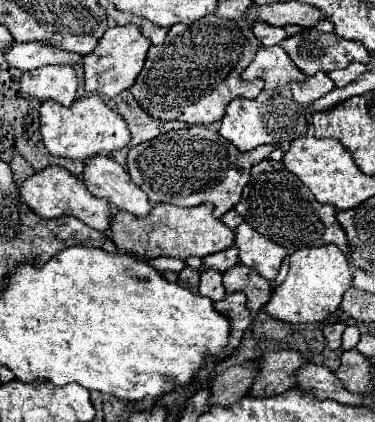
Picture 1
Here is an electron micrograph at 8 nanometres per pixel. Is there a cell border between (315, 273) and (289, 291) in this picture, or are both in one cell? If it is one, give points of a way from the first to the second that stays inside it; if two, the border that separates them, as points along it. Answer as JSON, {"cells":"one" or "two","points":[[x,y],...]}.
{"cells":"one","points":[[308,290]]}

